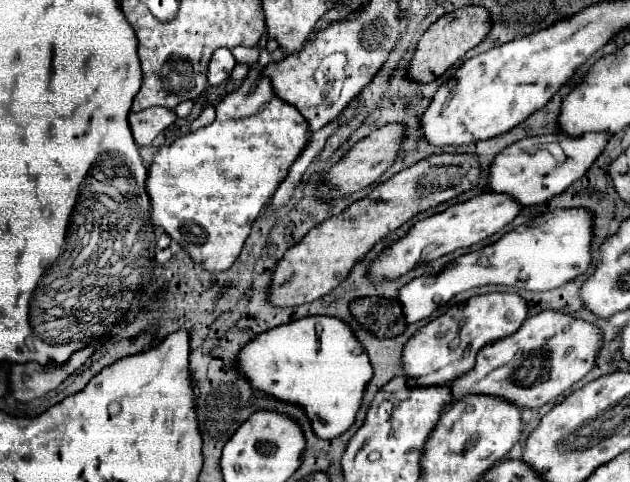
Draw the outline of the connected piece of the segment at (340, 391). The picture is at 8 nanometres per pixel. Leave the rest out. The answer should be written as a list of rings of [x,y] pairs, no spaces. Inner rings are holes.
[[[318,315],[254,337],[238,353],[238,373],[264,395],[304,409],[318,439],[334,439],[354,423],[364,389],[372,377],[372,365],[344,321]]]

